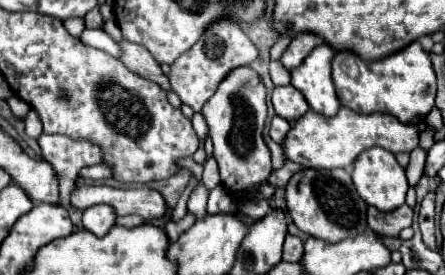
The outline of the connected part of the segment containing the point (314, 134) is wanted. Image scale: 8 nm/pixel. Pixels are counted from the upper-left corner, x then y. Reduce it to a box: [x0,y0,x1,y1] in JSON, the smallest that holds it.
[283,107,419,171]

